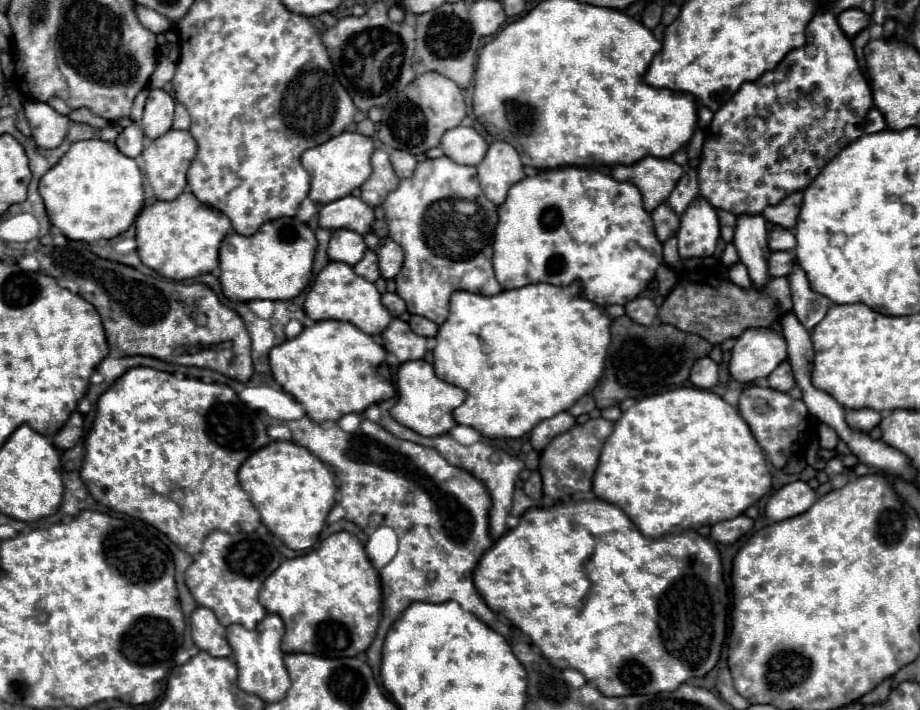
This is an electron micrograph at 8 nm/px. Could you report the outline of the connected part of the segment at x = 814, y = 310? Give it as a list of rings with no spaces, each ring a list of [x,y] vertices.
[[[799,265],[791,267],[789,273],[789,285],[791,285],[791,299],[793,299],[793,313],[803,323],[805,329],[813,329],[831,307],[831,301],[819,293],[815,293],[809,287],[809,281]]]

